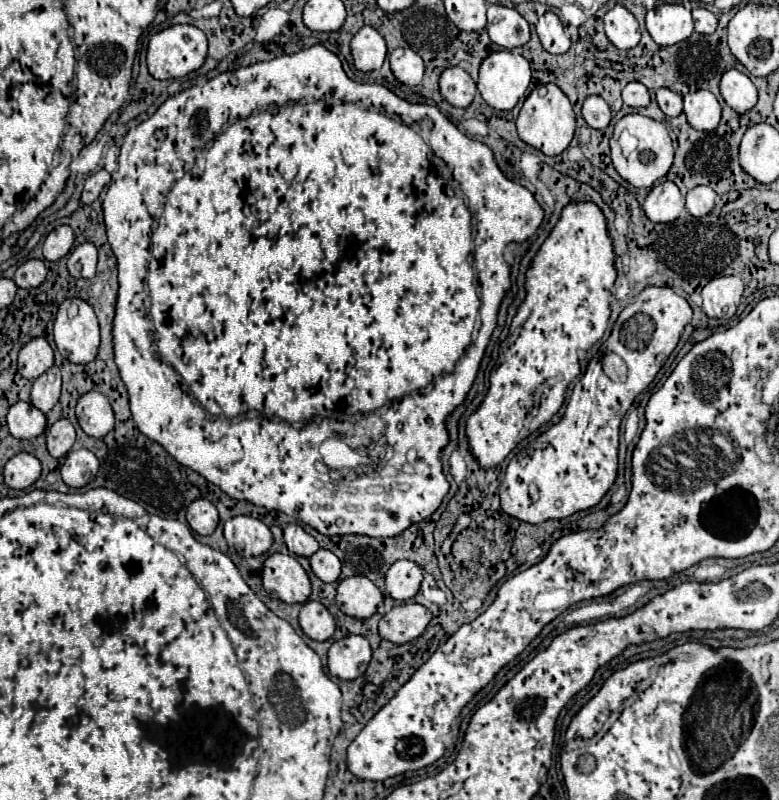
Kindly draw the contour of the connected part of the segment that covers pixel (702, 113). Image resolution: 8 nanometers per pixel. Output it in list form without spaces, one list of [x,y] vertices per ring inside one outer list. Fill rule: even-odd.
[[[696,91],[684,97],[686,117],[694,129],[712,131],[720,123],[720,103],[710,91]]]

